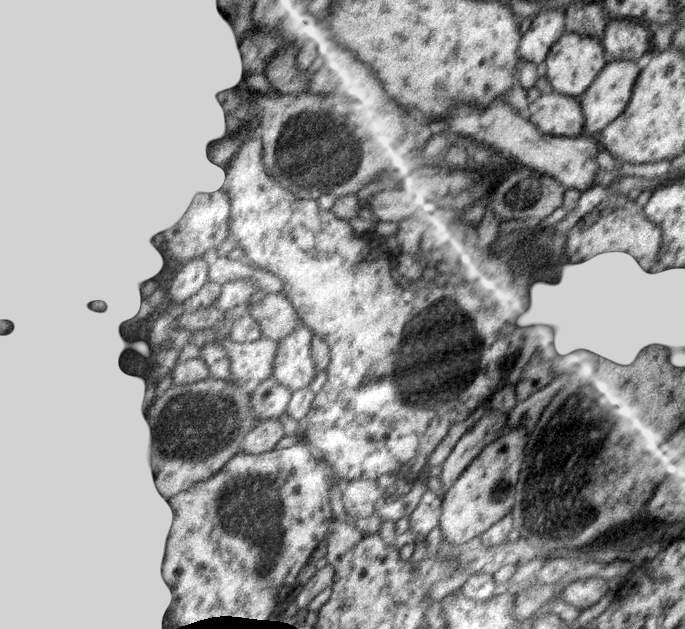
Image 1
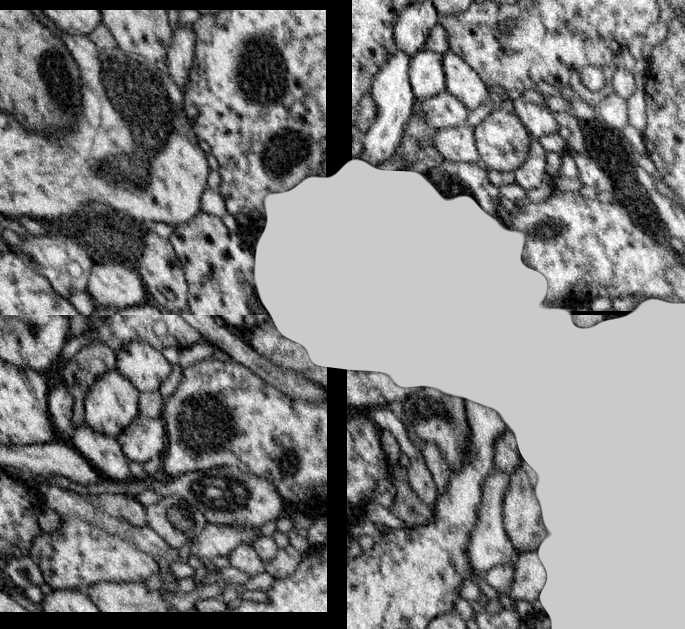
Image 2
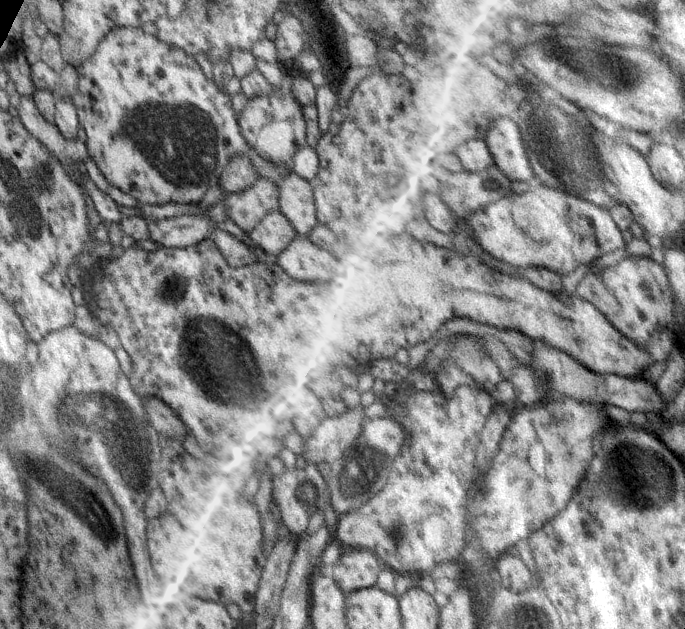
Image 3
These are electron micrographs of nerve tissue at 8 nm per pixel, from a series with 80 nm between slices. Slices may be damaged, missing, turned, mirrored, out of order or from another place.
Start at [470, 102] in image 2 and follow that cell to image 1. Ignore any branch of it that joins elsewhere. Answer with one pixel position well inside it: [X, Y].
[258, 361]

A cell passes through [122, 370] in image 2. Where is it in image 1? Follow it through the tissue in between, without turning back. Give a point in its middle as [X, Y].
[545, 32]

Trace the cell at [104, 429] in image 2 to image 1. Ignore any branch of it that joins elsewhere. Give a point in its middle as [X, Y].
[575, 62]

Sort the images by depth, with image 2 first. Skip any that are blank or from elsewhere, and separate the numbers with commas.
2, 3, 1

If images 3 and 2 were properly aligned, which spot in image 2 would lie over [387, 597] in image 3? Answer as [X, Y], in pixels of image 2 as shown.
[138, 397]

